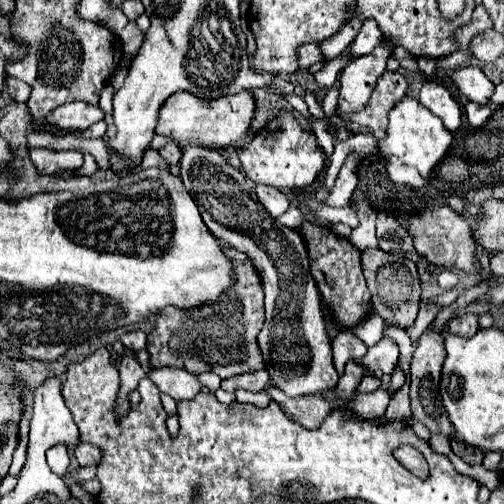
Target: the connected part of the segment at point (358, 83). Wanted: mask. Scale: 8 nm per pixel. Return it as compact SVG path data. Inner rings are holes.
M385 40L383 46L377 46L371 54L365 54L349 62L341 72L339 102L335 114L353 114L365 108L369 96L385 72L385 62L391 56L391 42Z

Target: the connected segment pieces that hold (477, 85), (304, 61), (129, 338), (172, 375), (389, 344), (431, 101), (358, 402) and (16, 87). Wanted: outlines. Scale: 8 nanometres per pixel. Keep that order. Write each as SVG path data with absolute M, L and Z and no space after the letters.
M461 66L453 72L453 82L459 90L477 104L489 104L495 92L493 82L477 66Z
M303 44L299 50L297 50L297 62L299 62L299 68L301 70L307 70L311 64L315 64L317 60L323 60L321 56L321 50L317 44Z
M137 330L137 332L127 332L127 334L123 334L121 336L121 342L123 342L123 346L127 346L127 348L133 348L135 352L139 352L141 348L145 348L145 332L141 332L141 330Z
M153 368L147 372L147 378L163 392L175 400L191 400L199 394L201 384L197 376L185 372L183 368Z
M381 338L375 346L371 346L367 350L367 356L363 360L359 360L359 364L367 366L371 372L375 370L381 370L385 374L391 374L395 364L397 364L397 358L399 358L399 346L393 338Z
M425 82L421 88L421 104L439 116L449 132L455 132L461 126L461 108L445 86L437 82Z
M383 388L371 392L371 394L355 392L353 398L347 400L347 408L353 410L357 416L365 418L365 420L383 418L385 410L387 410L387 404L389 404L389 394Z
M9 76L9 78L7 78L7 92L9 92L9 96L11 96L15 102L27 102L31 88L29 88L29 84L25 84L25 82Z

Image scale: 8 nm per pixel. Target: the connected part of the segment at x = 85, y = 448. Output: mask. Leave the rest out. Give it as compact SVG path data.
M81 442L75 449L75 457L80 466L91 466L99 464L102 454L96 446Z

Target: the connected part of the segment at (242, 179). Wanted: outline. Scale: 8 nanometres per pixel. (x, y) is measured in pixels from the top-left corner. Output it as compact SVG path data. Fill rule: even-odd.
M197 144L183 146L179 174L197 202L209 232L235 250L245 252L263 276L267 320L259 334L259 346L267 360L267 372L271 374L273 386L281 388L291 398L335 388L339 374L333 366L331 340L321 312L321 294L309 272L303 238L279 220L273 220L265 208L261 208L251 186L253 182L233 168L217 150L201 148Z

